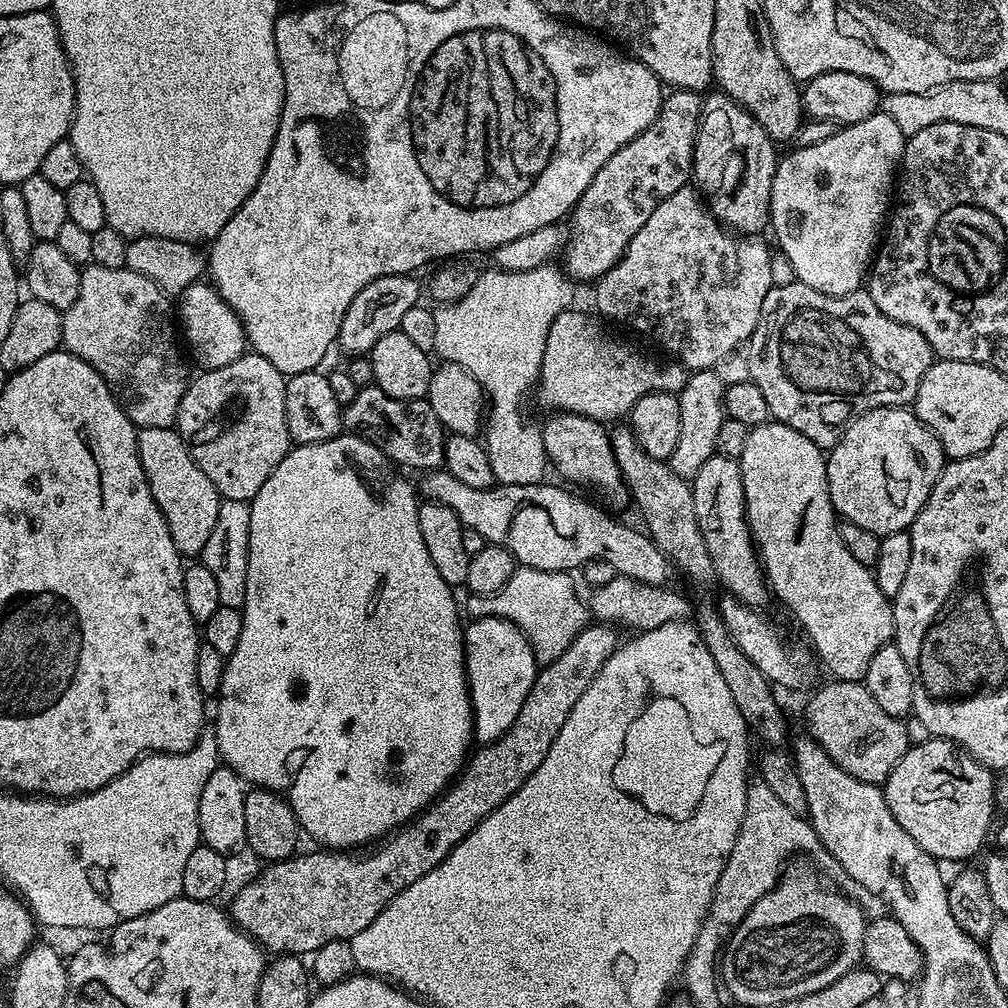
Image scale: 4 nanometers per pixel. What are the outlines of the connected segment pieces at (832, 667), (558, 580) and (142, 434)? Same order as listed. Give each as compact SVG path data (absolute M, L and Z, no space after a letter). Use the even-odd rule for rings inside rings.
M769 422L755 425L749 431L746 450L742 450L739 461L748 528L752 532L771 595L775 599L777 596L784 603L785 610L800 623L819 663L824 663L835 679L863 681L870 658L874 658L880 647L893 639L892 600L878 590L873 569L857 562L842 543L838 517L828 493L825 453L817 444L810 442L806 434L798 434L798 430L790 430L790 426L785 424Z
M517 567L506 586L489 596L469 595L469 617L501 616L518 626L530 642L537 665L551 664L570 642L574 642L577 634L590 624L590 613L587 603L576 593L573 577L566 572L550 570L534 570L533 568Z
M175 427L139 429L136 441L138 458L142 462L150 494L154 502L158 502L158 510L162 510L162 518L166 518L166 526L170 530L170 538L174 538L174 546L180 551L181 557L199 557L206 541L210 539L210 533L214 531L214 522L218 522L222 499L220 492L214 482L210 482L210 478L202 474L190 454L188 444Z

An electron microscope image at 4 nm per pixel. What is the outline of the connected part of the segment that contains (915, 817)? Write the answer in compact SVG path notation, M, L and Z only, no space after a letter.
M931 738L921 745L911 745L908 753L900 759L898 766L894 766L894 770L890 770L888 779L884 781L882 787L884 789L884 797L886 798L886 806L890 806L890 814L894 814L894 818L898 818L898 826L902 826L902 830L906 830L906 834L910 834L910 838L914 838L914 842L918 846L922 846L922 850L926 850L926 854L930 854L938 862L944 860L968 860L980 847L984 844L984 839L993 831L992 815L998 812L996 804L997 781L992 781L994 776L993 769L984 767L983 764L968 755L958 744L953 744L951 740L942 740L939 738Z

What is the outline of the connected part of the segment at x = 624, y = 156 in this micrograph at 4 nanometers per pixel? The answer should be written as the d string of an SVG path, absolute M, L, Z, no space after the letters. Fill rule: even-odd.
M672 90L667 93L664 97L664 103L660 105L660 113L658 114L658 118L654 118L654 122L647 128L646 130L642 130L642 134L638 134L638 138L634 138L630 142L626 142L626 146L622 146L618 149L618 151L613 154L610 158L606 158L606 166L602 166L602 170L598 170L598 174L594 174L594 178L590 182L590 186L586 186L586 190L582 194L582 198L576 204L576 207L572 209L570 213L570 221L572 220L572 232L570 228L570 235L566 240L566 247L562 252L562 261L564 260L563 267L566 269L567 275L571 277L573 281L579 282L579 280L589 280L589 282L595 282L600 279L601 276L605 276L612 267L621 260L624 256L624 251L626 250L626 246L630 242L630 238L634 238L634 234L638 234L638 230L642 230L642 226L646 226L646 218L650 218L650 214L654 214L654 206L658 206L658 202L662 202L666 198L670 198L670 194L674 194L674 190L678 190L679 188L685 187L689 183L690 177L692 176L692 148L696 145L696 127L700 125L700 109L702 107L702 100L699 95L695 92L686 92L683 90Z

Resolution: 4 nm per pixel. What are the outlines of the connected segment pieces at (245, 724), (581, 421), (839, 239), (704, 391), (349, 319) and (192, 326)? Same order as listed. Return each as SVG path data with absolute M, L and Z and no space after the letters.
M341 434L341 435L338 435L338 436L335 436L335 437L334 437L334 438L330 438L330 439L329 439L329 440L327 440L327 441L326 441L326 442L314 442L314 443L313 443L313 444L296 444L296 445L295 445L295 446L292 446L292 447L289 447L289 449L288 449L288 453L287 453L287 454L286 454L286 458L282 458L282 462L278 462L278 466L277 466L277 467L276 467L276 469L275 469L275 470L274 470L274 474L270 474L270 478L266 478L266 483L264 483L264 484L263 484L263 485L262 485L262 490L258 490L258 494L257 494L257 495L256 495L256 497L255 497L255 498L254 498L254 499L253 499L253 500L252 500L252 501L251 501L251 502L250 502L250 503L251 503L251 506L252 506L252 509L251 509L251 510L250 510L250 546L249 546L249 547L248 547L248 565L247 565L247 566L246 566L246 598L245 598L245 599L244 599L244 606L243 606L243 609L242 609L242 611L243 611L243 614L244 614L244 617L243 617L243 618L242 618L242 638L238 638L238 650L234 650L234 654L230 654L230 655L229 655L229 656L228 656L228 657L226 657L226 663L225 663L225 665L224 665L224 673L223 673L223 674L222 674L222 686L221 686L221 687L220 687L220 690L219 690L219 693L218 693L218 699L217 699L217 700L216 700L216 701L215 701L215 703L216 703L216 702L217 702L217 704L216 704L216 725L214 725L214 731L215 731L215 733L216 733L216 745L217 745L217 746L218 746L218 750L219 750L219 751L220 751L220 758L221 758L221 761L223 761L223 763L224 763L224 764L225 764L225 765L227 765L227 767L230 767L230 768L233 768L233 769L234 769L234 770L235 770L235 771L236 771L236 772L237 772L237 774L239 774L239 776L240 776L240 779L241 779L241 780L243 780L243 781L245 781L245 782L247 782L247 783L248 783L248 784L249 784L249 785L252 785L252 786L255 786L255 787L258 787L258 788L264 788L264 789L265 789L265 790L266 790L266 791L268 791L268 792L277 792L277 793L278 793L278 795L279 795L279 796L283 796L283 797L284 797L284 800L285 800L285 801L286 801L286 802L287 802L287 803L288 803L288 805L289 805L289 806L290 806L290 810L294 810L294 814L295 814L295 815L296 815L296 821L298 821L298 823L299 823L299 824L300 824L300 826L301 826L301 829L302 829L302 832L303 832L303 835L304 835L304 836L305 836L305 837L307 837L307 839L308 839L308 836L309 836L309 838L310 838L310 839L312 839L312 840L317 840L317 842L318 842L318 843L320 843L320 844L317 844L317 845L320 845L320 846L323 846L323 847L324 847L324 848L325 848L325 849L328 849L328 850L356 850L356 849L359 849L359 848L360 848L360 847L361 847L361 846L368 846L368 845L371 845L371 844L372 844L372 843L373 843L373 842L376 842L376 841L379 841L379 840L380 840L380 839L381 839L381 838L383 838L383 837L385 837L385 836L387 836L387 835L389 835L389 834L391 834L391 833L393 833L393 832L395 832L395 831L396 831L396 829L397 829L397 828L399 828L399 827L401 827L401 826L403 826L403 825L405 825L405 824L407 824L407 823L408 823L408 821L410 821L410 820L415 820L415 819L416 819L416 817L417 817L417 816L419 816L419 815L420 815L420 813L421 813L421 812L423 812L423 811L424 811L424 809L425 809L425 808L427 808L427 807L428 807L428 805L429 805L429 804L431 804L431 803L432 803L432 801L433 801L433 800L435 800L435 799L436 799L436 798L437 798L437 797L438 797L438 796L440 796L440 795L441 795L441 793L443 793L443 791L444 791L444 789L445 789L445 788L447 788L447 787L449 787L449 785L451 785L451 784L452 784L452 783L453 783L453 781L455 781L455 780L456 780L456 779L457 779L457 776L458 776L458 773L459 773L459 772L460 772L460 771L461 771L461 769L463 769L463 767L464 767L464 765L465 765L465 763L466 763L466 757L467 757L467 756L468 756L468 755L469 755L469 752L470 752L470 747L469 747L469 748L468 748L468 743L470 743L470 742L471 742L471 743L473 743L473 740L474 740L474 733L473 733L473 730L472 730L472 699L470 699L470 697L469 697L469 696L468 696L468 675L467 675L467 674L466 674L466 670L465 670L465 669L464 669L464 628L463 628L463 627L462 627L462 623L461 623L461 624L460 624L460 612L459 612L459 610L458 610L458 609L456 609L456 596L455 596L455 594L454 594L454 593L452 593L452 592L455 592L455 591L454 591L454 588L453 588L453 585L450 585L450 584L447 584L447 583L446 583L446 582L442 582L442 574L438 574L438 570L437 570L437 568L435 568L435 567L434 567L434 562L430 562L430 553L428 553L428 552L427 552L427 550L426 550L426 542L422 542L422 530L421 530L421 529L420 529L420 527L418 527L418 496L417 496L417 493L416 493L416 492L415 492L415 491L414 491L414 488L413 488L413 485L412 485L412 488L411 488L411 486L410 486L410 485L408 485L408 484L407 484L407 482L406 482L406 481L404 481L404 480L403 480L403 478L402 478L402 477L400 477L400 476L399 476L399 474L400 474L400 475L401 475L401 473L400 473L400 472L399 472L399 471L397 471L397 469L396 469L396 468L395 468L395 467L394 467L394 465L393 465L393 463L392 463L392 461L391 461L391 460L389 460L389 459L388 459L388 457L387 457L387 456L384 456L384 455L383 455L383 454L382 454L382 450L378 450L378 449L377 449L377 448L375 448L375 446L374 446L374 445L372 445L372 443L370 443L370 441L368 441L368 440L363 440L363 438L361 438L361 437L360 437L360 436L353 436L353 435L351 435L351 434Z
M556 412L542 427L544 449L548 455L549 465L554 466L572 484L589 484L592 488L604 488L612 500L625 499L624 478L614 458L614 450L608 441L609 429L599 420L588 416L579 416L573 412Z
M877 110L870 118L862 122L846 124L835 129L837 132L833 136L828 136L825 140L813 139L810 146L805 148L793 147L792 153L788 157L781 159L776 166L774 182L770 190L770 232L776 235L776 240L780 243L779 251L794 266L794 274L799 283L810 286L827 296L849 296L851 292L857 291L865 283L872 267L872 261L878 251L878 245L882 240L882 233L886 228L886 221L890 216L890 205L894 200L894 185L898 180L898 169L900 161L904 159L905 137L902 130L898 130L898 125L894 123L894 118L890 118L885 112Z
M716 370L692 372L678 394L680 398L678 446L674 446L674 454L670 454L667 464L674 470L674 474L687 481L691 481L692 477L698 474L698 470L702 470L706 458L717 455L718 430L726 419L724 410L726 384L725 381L720 381L718 373Z
M415 275L407 276L383 276L370 286L366 286L350 302L350 310L346 310L346 318L342 318L342 326L338 337L338 348L344 352L349 352L348 356L363 357L371 353L372 347L378 342L378 338L386 338L386 334L397 331L402 322L402 317L406 315L406 310L410 306L421 303L422 284L416 281Z
M194 283L179 294L178 328L187 351L188 348L192 351L192 356L201 364L201 369L230 366L230 362L245 355L246 337L243 323L236 317L236 311L222 299L211 283Z

